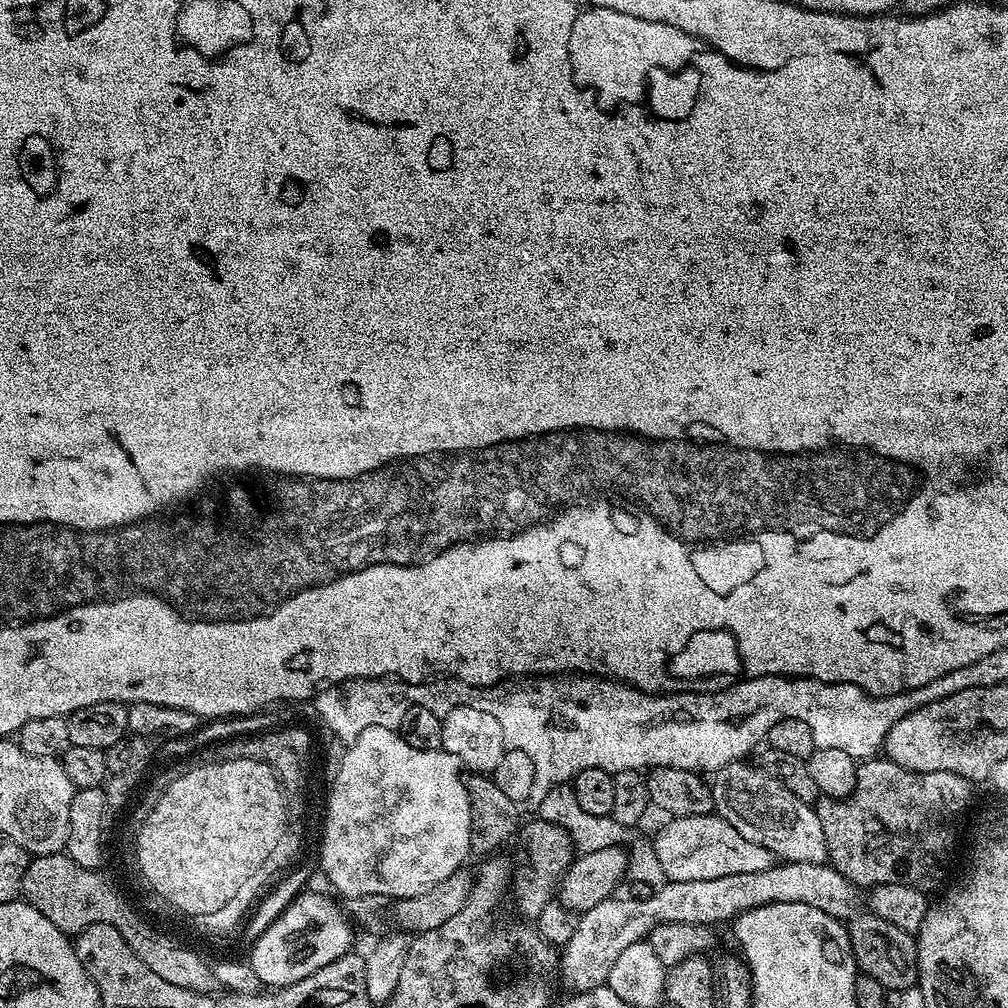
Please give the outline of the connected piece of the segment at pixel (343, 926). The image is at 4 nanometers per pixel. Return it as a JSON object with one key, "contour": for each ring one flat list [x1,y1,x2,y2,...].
{"contour":[[304,890,251,945,251,966,264,986,285,988,353,951,352,928,345,909,343,912,330,897]]}

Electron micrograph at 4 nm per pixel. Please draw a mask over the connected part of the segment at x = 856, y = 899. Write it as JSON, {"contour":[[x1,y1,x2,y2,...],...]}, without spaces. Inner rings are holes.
{"contour":[[776,862,766,870,758,870,754,874,726,874,726,878,706,878,702,882,678,882,668,880,657,887,656,893,645,900,616,900,609,898,598,902,598,906,590,906,590,910,579,913,578,923,574,930,574,938,562,945,558,956,558,972,564,975,566,983,576,992,585,992,608,983,610,969,618,962,622,950,631,944,639,944,659,924,720,924,741,916,746,910,766,906,774,902,802,902,806,906,814,906,835,920,847,922,857,915,862,908,862,892,857,885,851,884,845,876,833,868,831,863,815,864,814,862]]}

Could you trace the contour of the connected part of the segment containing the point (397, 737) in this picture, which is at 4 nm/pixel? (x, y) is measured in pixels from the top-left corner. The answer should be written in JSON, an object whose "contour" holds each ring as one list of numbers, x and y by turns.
{"contour":[[379,724,370,726,372,732,372,792,356,792,356,814,342,814,344,806,331,806,331,816,328,817,328,836,319,844,318,864,324,867,324,876,347,898,369,896,370,894,382,894,391,896,393,900,401,900,407,896,418,894,424,888,434,886,442,882,442,878,450,878,459,868,465,867,464,859,470,856,470,798,468,797,468,785,462,765,454,754,443,750,414,750,410,742,406,742,396,728,387,728]]}

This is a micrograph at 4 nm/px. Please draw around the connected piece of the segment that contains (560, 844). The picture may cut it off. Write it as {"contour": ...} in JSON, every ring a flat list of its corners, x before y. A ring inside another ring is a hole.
{"contour":[[539,818,525,819,521,823,518,829,519,840,520,845,516,848,516,860,514,859,516,867,514,889,516,888,516,896,520,899,521,910,529,916,528,918,535,918,553,899,554,882,559,881,560,877,572,865,574,845,565,828]]}

